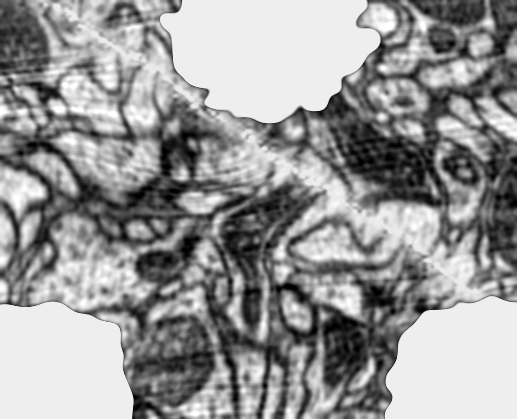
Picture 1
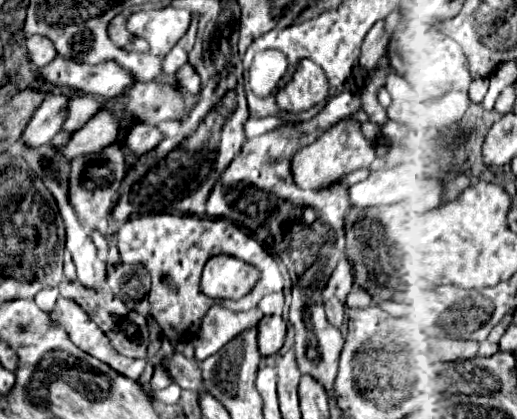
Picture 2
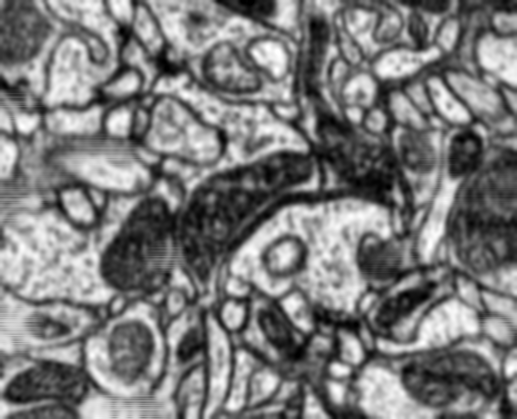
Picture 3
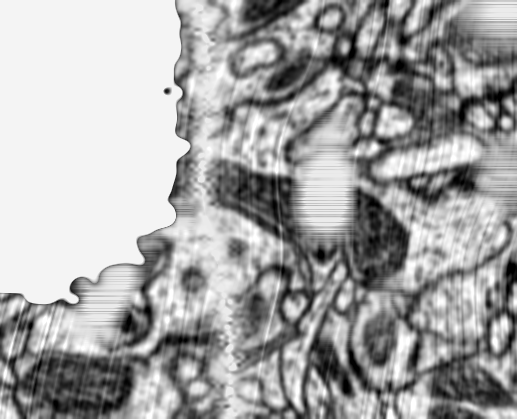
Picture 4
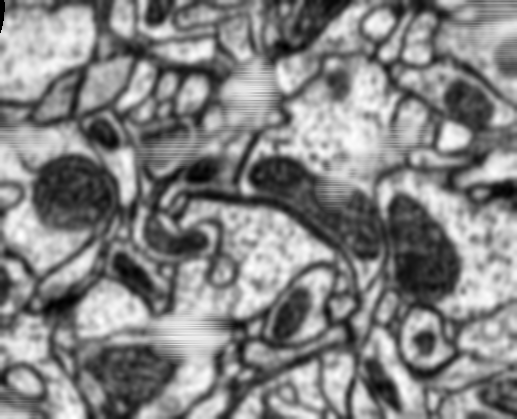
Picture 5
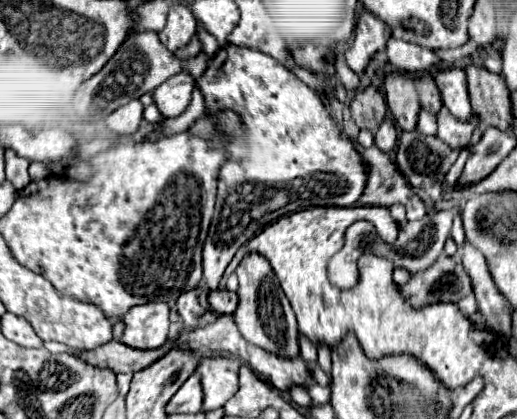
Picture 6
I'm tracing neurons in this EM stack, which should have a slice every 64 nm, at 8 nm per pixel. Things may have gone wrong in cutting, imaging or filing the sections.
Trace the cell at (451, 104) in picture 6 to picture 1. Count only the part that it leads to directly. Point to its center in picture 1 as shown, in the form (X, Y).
(503, 122)

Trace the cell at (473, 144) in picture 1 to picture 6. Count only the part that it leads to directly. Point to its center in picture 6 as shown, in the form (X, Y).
(399, 93)

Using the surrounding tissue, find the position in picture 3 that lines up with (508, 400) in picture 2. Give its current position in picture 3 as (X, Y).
(3, 405)

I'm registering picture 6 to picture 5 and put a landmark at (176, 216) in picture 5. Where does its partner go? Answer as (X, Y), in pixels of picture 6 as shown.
(400, 225)

